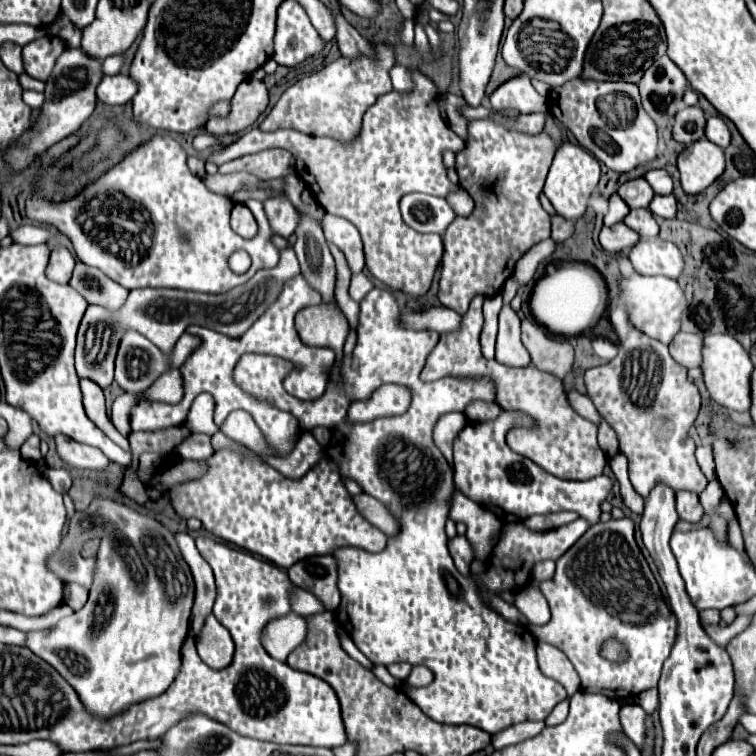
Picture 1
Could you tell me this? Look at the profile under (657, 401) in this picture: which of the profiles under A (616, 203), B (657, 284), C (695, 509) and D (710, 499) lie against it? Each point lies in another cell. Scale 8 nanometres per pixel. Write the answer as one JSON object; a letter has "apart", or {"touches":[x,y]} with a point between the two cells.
{"A":"apart","B":{"touches":[649,335]},"C":{"touches":[688,490]},"D":{"touches":[705,487]}}

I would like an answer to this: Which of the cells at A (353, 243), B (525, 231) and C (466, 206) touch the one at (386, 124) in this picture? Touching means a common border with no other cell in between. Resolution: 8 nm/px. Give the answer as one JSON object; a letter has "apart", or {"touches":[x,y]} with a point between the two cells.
{"A":{"touches":[349,222]},"B":{"touches":[442,248]},"C":{"touches":[453,193]}}

